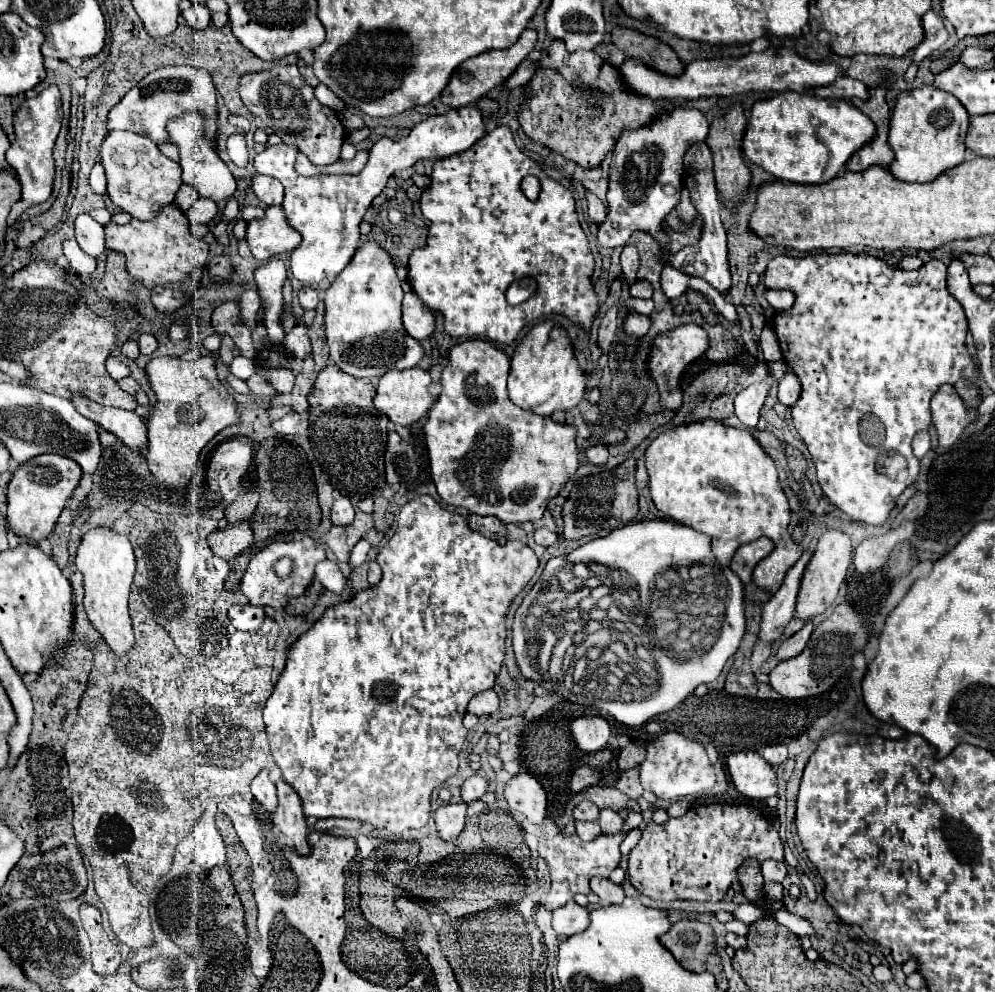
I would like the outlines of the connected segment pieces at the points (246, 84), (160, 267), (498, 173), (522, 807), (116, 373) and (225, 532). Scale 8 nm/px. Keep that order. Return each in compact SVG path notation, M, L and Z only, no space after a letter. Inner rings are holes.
M278 64L268 72L244 74L240 78L240 98L254 116L284 140L284 144L292 144L308 154L314 164L324 166L338 160L340 146L346 140L344 126L334 110L316 100L314 88L306 84L296 64Z
M168 204L164 206L152 220L130 220L128 224L106 224L104 226L106 230L106 248L108 250L116 250L116 252L122 252L126 256L126 266L128 266L128 272L138 278L150 292L152 292L152 304L160 310L160 312L176 312L178 308L182 308L188 300L180 288L180 282L188 276L188 274L194 274L200 264L204 264L208 260L208 244L204 240L198 240L192 230L190 230L190 220L188 216L174 204Z
M502 124L494 128L458 156L436 160L430 186L422 190L420 208L432 224L428 228L428 244L414 250L410 256L408 282L428 308L444 314L444 328L450 336L512 344L524 328L524 322L532 322L542 314L564 314L576 324L586 328L592 326L598 312L598 300L590 280L594 258L578 222L574 196L566 186L548 178L532 158L518 150L510 126ZM528 174L538 176L542 182L540 198L536 202L530 202L520 190L520 182ZM526 276L538 282L536 292L526 302L510 306L504 298L506 288L514 280Z
M526 772L512 776L506 784L504 796L516 816L524 816L524 820L530 820L534 824L540 824L544 820L546 792L534 776L528 776Z
M110 356L106 361L106 369L114 380L118 381L130 375L130 370L118 357Z
M248 522L226 524L226 528L218 528L212 534L208 534L208 546L212 548L212 552L226 560L232 560L250 544L252 544L252 530Z

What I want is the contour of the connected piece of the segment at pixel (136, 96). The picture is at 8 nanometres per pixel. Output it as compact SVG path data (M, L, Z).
M164 66L150 72L142 82L138 82L108 114L108 130L132 130L144 134L156 144L170 144L168 122L174 116L184 116L184 112L200 112L204 116L204 134L212 150L220 152L216 146L218 138L218 104L216 88L212 76L204 70L190 70L190 66Z

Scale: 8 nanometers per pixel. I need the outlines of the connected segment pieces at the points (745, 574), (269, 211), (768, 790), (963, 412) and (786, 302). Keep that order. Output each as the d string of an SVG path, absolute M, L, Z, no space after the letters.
M758 538L758 540L754 540L754 542L748 542L748 544L740 546L740 548L736 550L734 558L732 558L730 570L732 570L744 584L750 582L754 566L756 566L764 556L768 556L768 554L772 552L772 548L774 548L774 544L772 544L772 540L768 540L768 538Z
M266 208L266 216L248 222L246 242L256 260L268 260L282 252L292 252L300 244L300 234L284 220L284 208Z
M752 750L736 752L728 758L728 772L740 794L752 800L776 796L776 776L772 766Z
M942 384L930 402L932 424L938 434L938 444L942 448L952 446L960 440L964 430L978 420L978 410L968 408L958 396L952 384Z
M766 290L766 300L774 310L790 310L794 306L794 294L790 290Z

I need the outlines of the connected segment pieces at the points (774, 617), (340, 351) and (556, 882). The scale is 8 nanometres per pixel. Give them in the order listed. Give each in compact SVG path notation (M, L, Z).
M804 550L802 558L786 572L786 578L784 578L780 590L762 606L760 640L764 640L764 642L778 640L782 636L784 626L794 618L800 580L802 580L804 568L808 566L810 558L812 558L812 552Z
M372 238L364 240L356 250L356 256L350 260L348 268L336 276L336 280L326 290L326 344L330 348L332 362L350 376L356 378L380 378L388 370L406 370L414 368L424 358L424 348L418 340L412 340L408 332L404 332L402 324L402 288L400 278L396 274L396 266L392 256L378 246Z
M630 812L628 818L624 820L624 828L620 834L616 836L598 836L592 842L584 842L580 840L576 834L572 836L554 836L552 839L539 839L538 852L540 856L546 860L546 864L550 866L550 878L552 878L552 888L548 894L548 902L546 908L548 910L556 910L560 906L564 906L568 900L574 898L574 894L582 892L582 894L590 894L590 878L592 876L602 876L608 878L610 872L614 868L618 868L620 864L620 842L624 840L624 834L628 834L632 828L638 828L642 822L640 812Z

